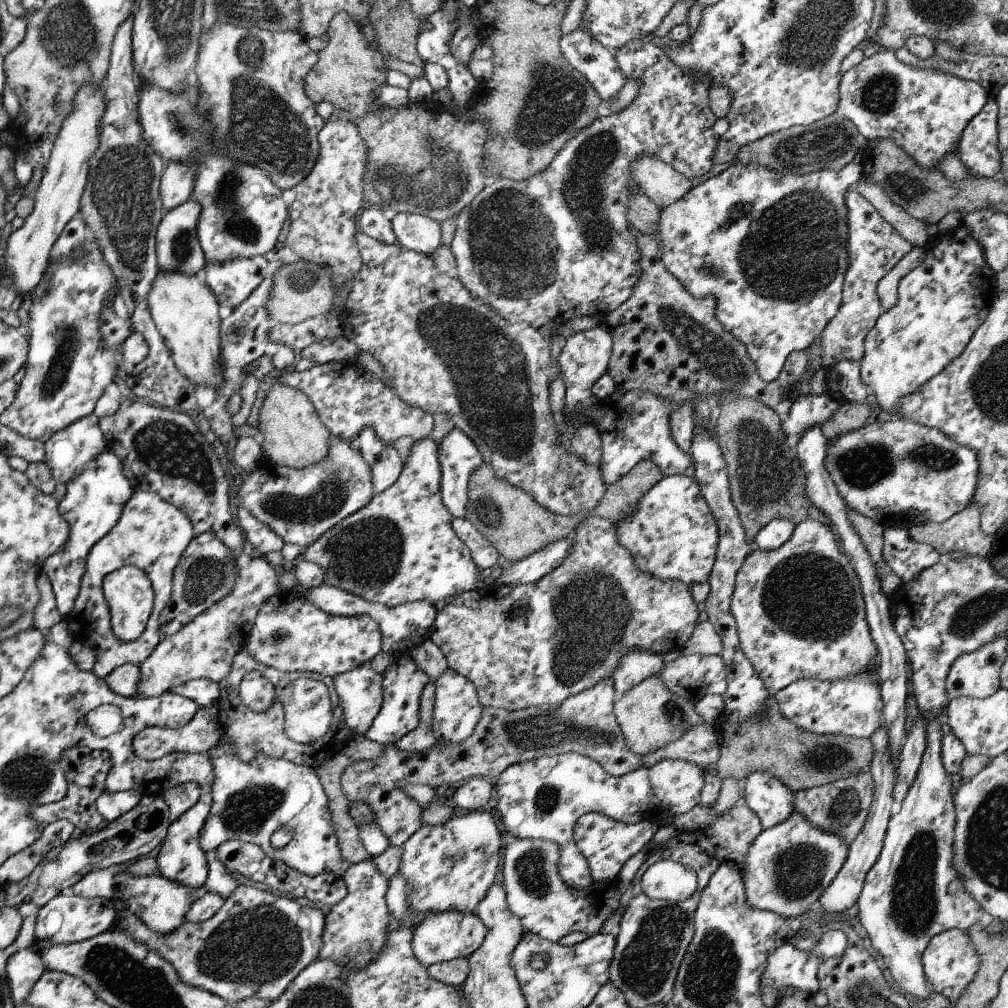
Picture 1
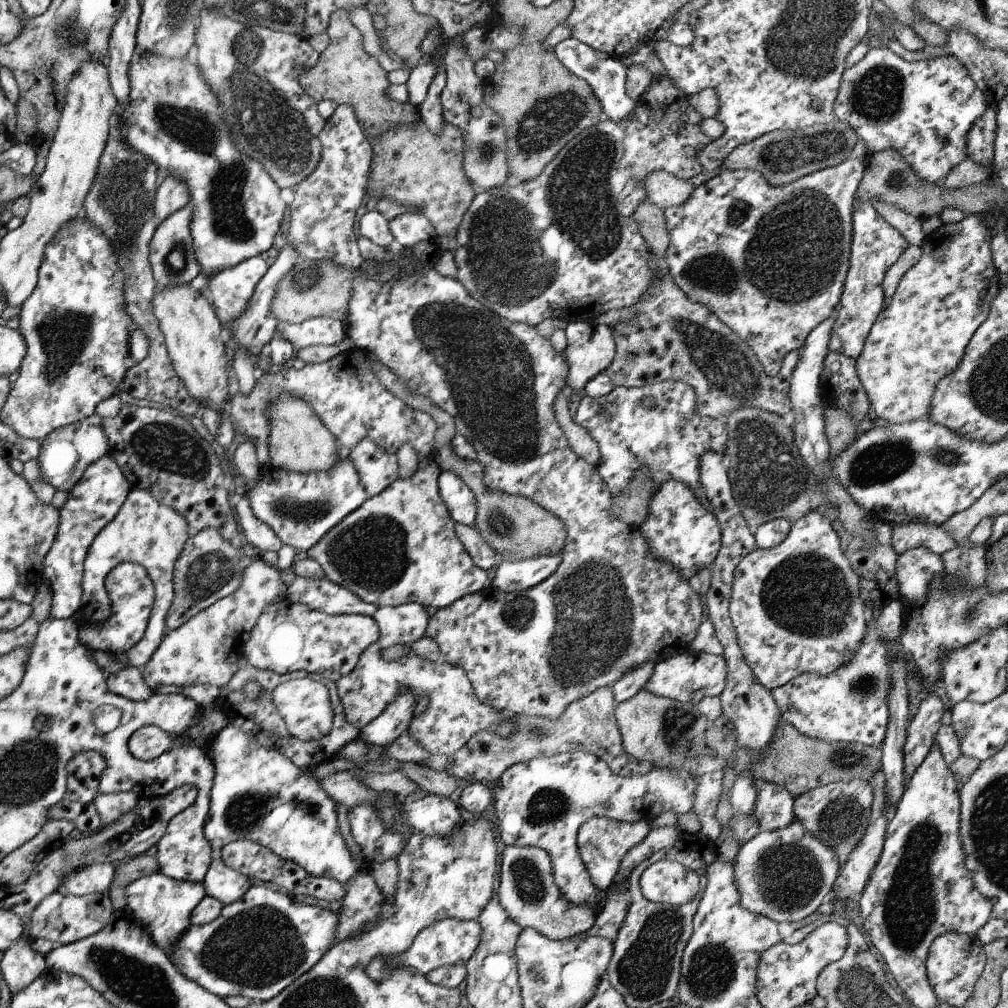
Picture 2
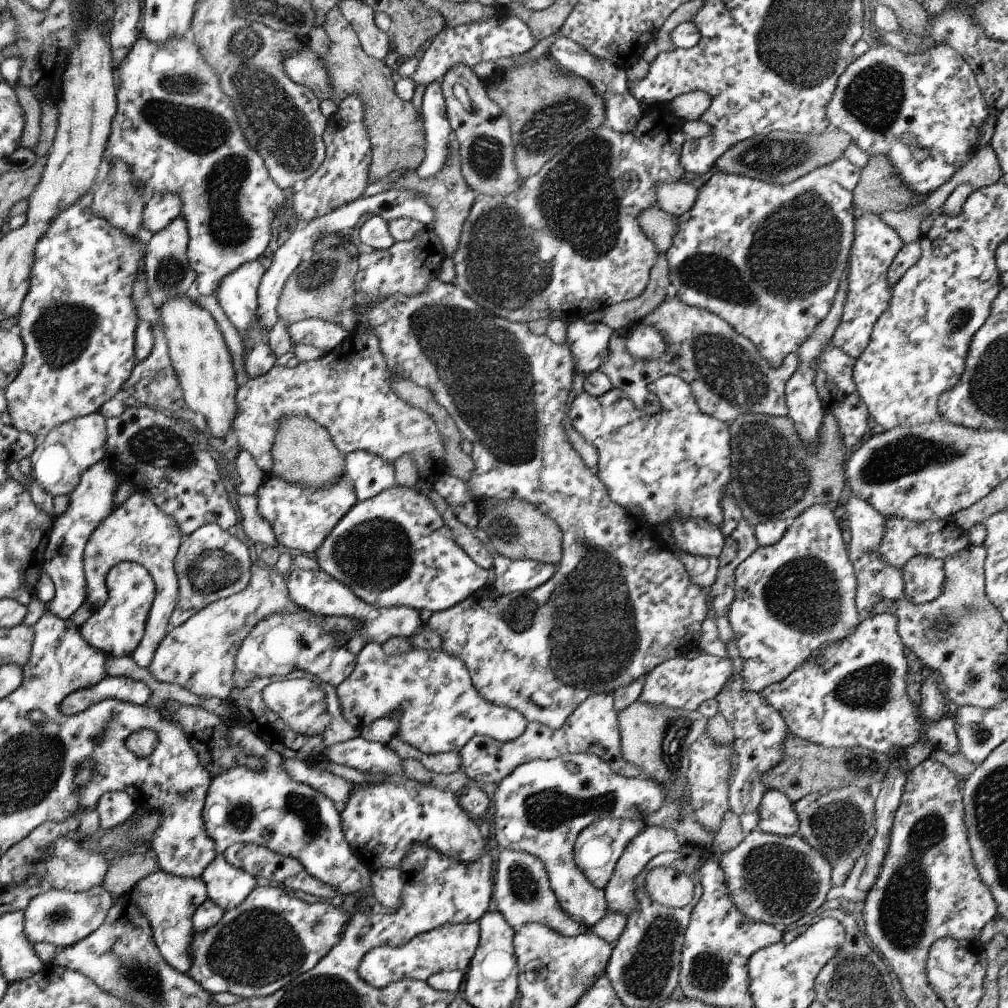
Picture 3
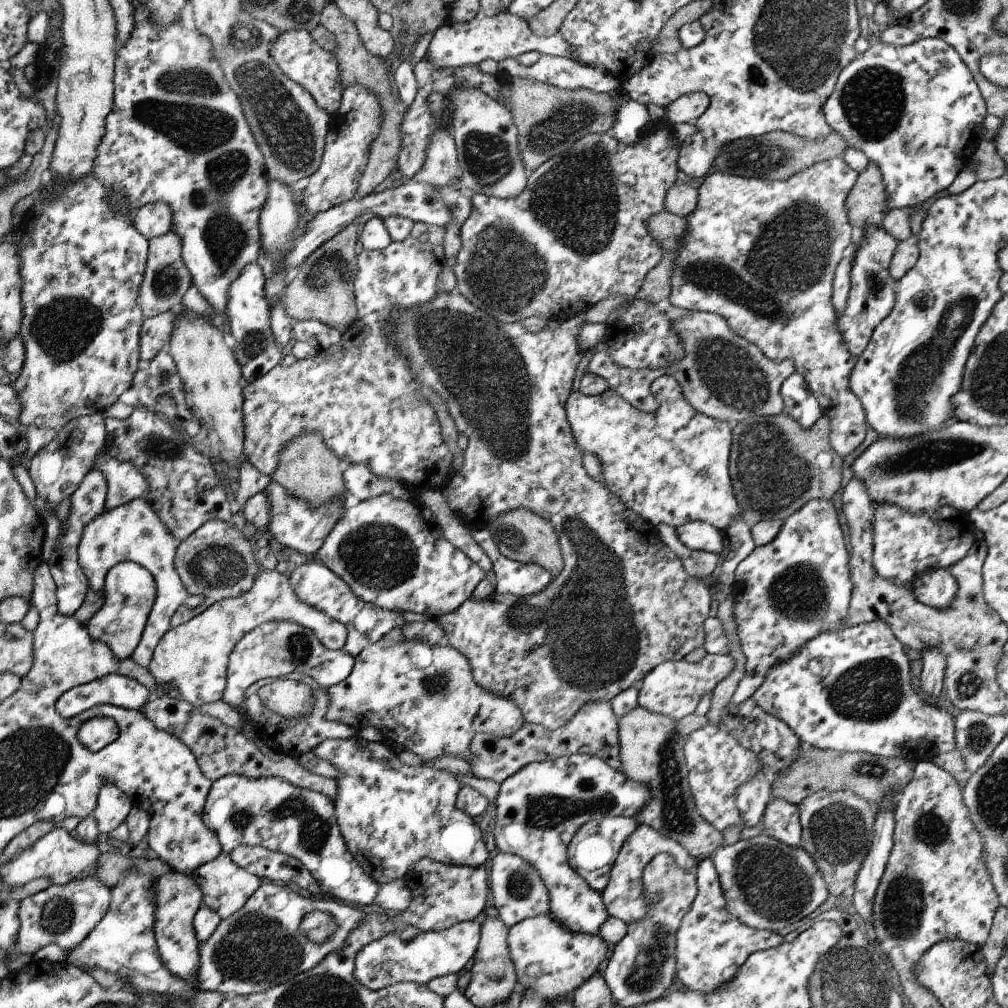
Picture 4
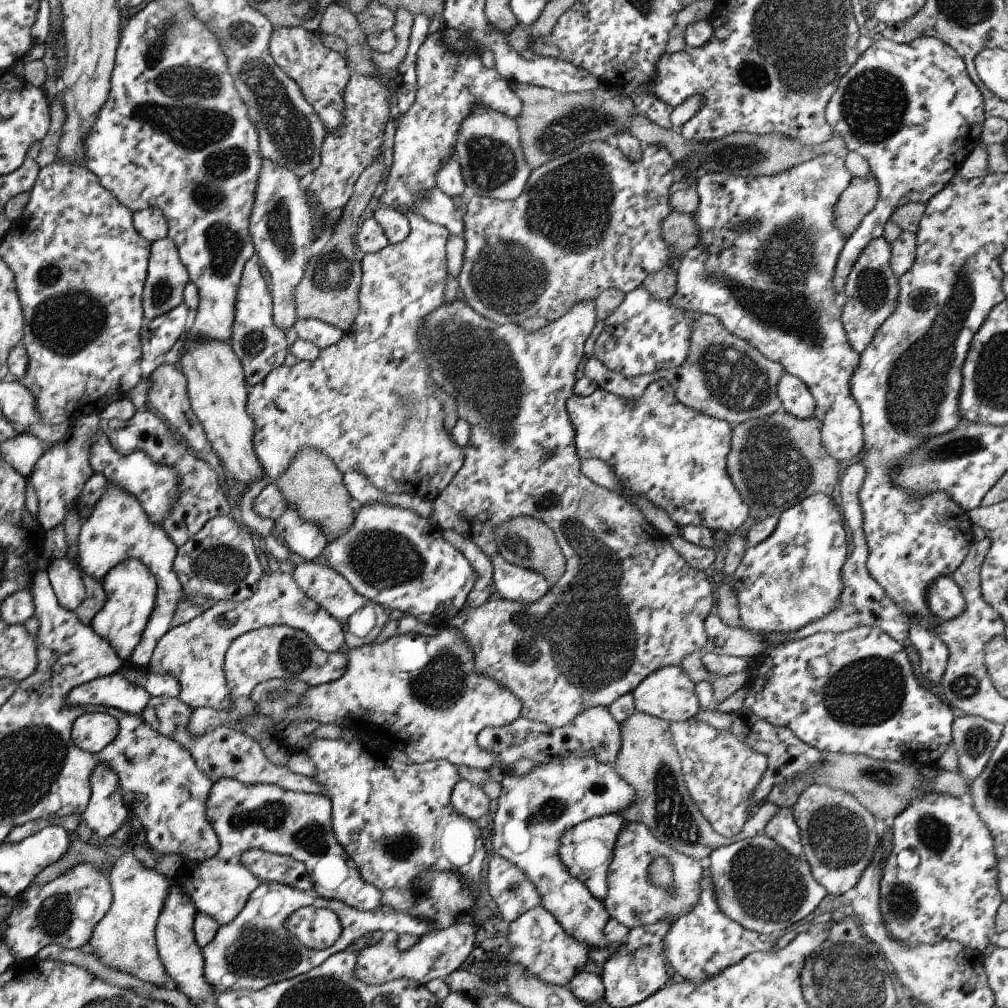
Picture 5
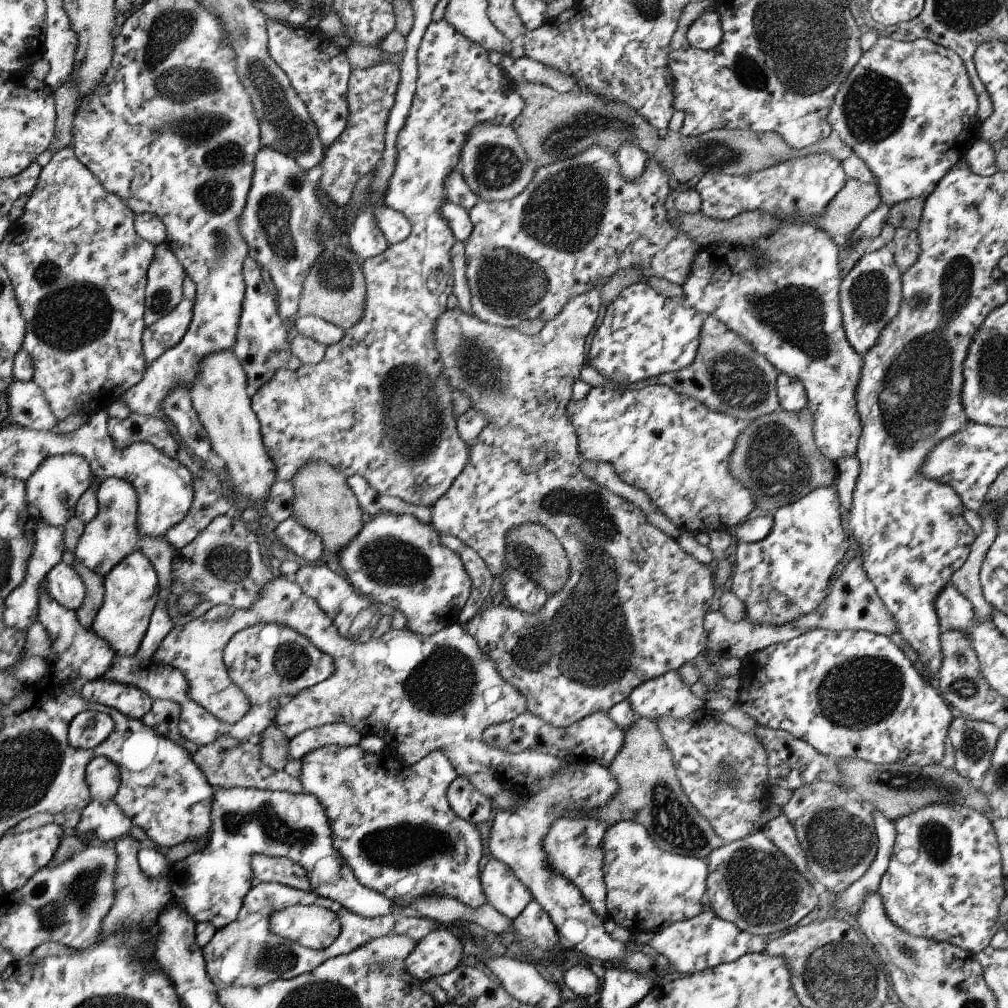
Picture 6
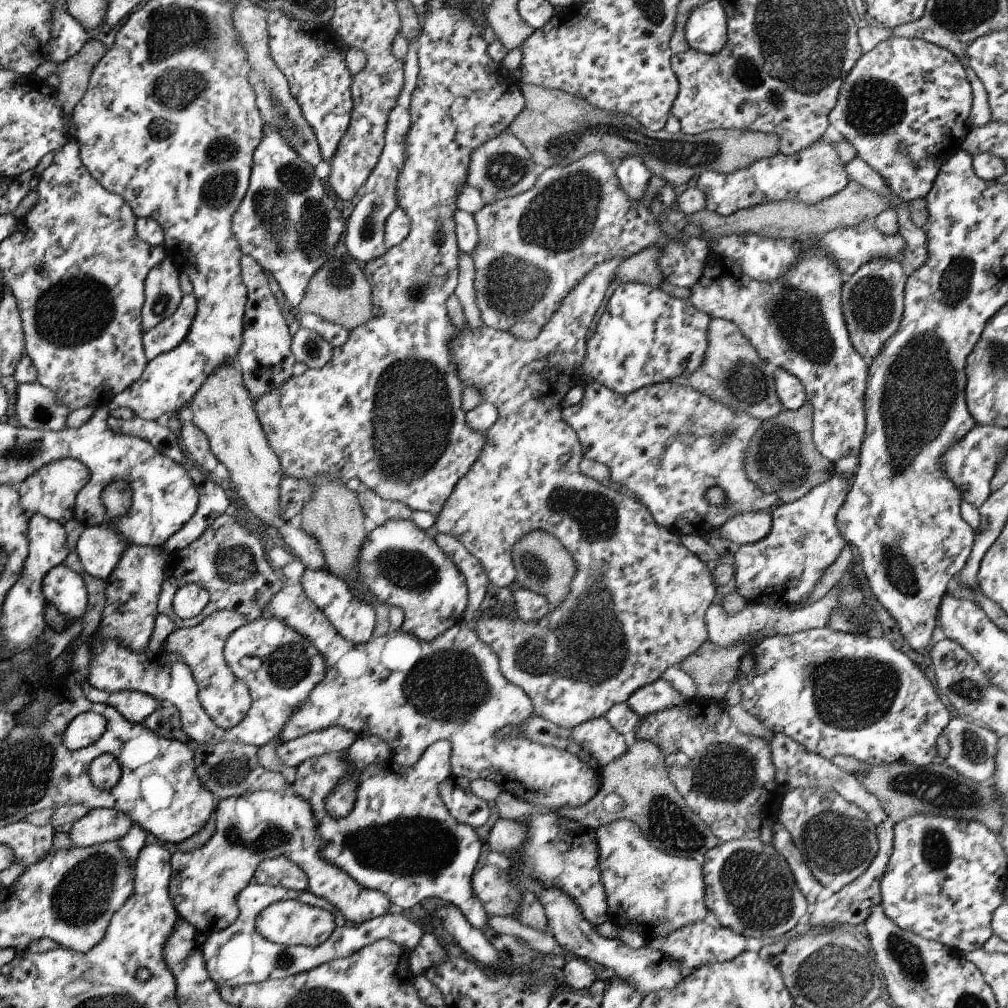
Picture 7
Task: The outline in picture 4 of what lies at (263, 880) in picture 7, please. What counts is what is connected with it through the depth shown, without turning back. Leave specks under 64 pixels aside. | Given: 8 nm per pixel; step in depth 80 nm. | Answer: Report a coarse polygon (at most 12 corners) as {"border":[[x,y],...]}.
{"border":[[238,846],[232,861],[259,880],[296,884],[325,897],[320,884],[292,856]]}

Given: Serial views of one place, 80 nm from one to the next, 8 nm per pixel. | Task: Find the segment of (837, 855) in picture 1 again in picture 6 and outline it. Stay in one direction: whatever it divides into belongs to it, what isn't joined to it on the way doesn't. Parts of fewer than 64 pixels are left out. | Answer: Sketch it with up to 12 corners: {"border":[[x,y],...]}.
{"border":[[763,831],[712,850],[704,901],[754,936],[818,904]]}

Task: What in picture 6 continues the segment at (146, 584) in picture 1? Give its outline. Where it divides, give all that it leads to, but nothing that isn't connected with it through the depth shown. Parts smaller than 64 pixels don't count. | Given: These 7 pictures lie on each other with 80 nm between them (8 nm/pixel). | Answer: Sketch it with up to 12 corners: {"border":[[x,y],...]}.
{"border":[[132,552],[104,580],[91,630],[133,656],[159,604],[159,574]]}

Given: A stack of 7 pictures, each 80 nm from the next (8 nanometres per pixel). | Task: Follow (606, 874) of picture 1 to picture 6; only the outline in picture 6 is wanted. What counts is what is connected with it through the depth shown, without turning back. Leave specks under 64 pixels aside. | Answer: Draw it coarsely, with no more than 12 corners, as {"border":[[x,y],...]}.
{"border":[[560,818],[546,862],[606,919],[608,822]]}

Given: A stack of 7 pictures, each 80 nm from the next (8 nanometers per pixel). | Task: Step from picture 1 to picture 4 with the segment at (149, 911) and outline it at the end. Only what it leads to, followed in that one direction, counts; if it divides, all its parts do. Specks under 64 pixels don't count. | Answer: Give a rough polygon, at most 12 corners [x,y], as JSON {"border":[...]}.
{"border":[[175,871],[156,877],[162,963],[198,987],[194,919],[203,890]]}

